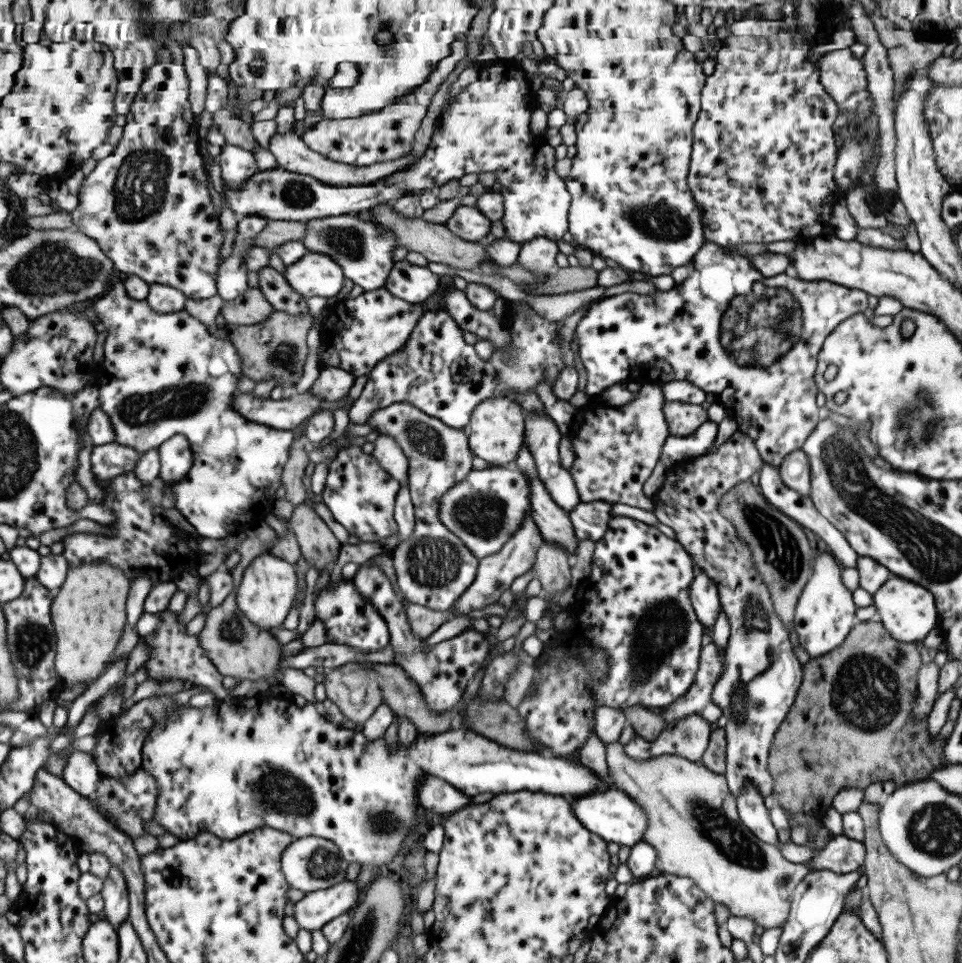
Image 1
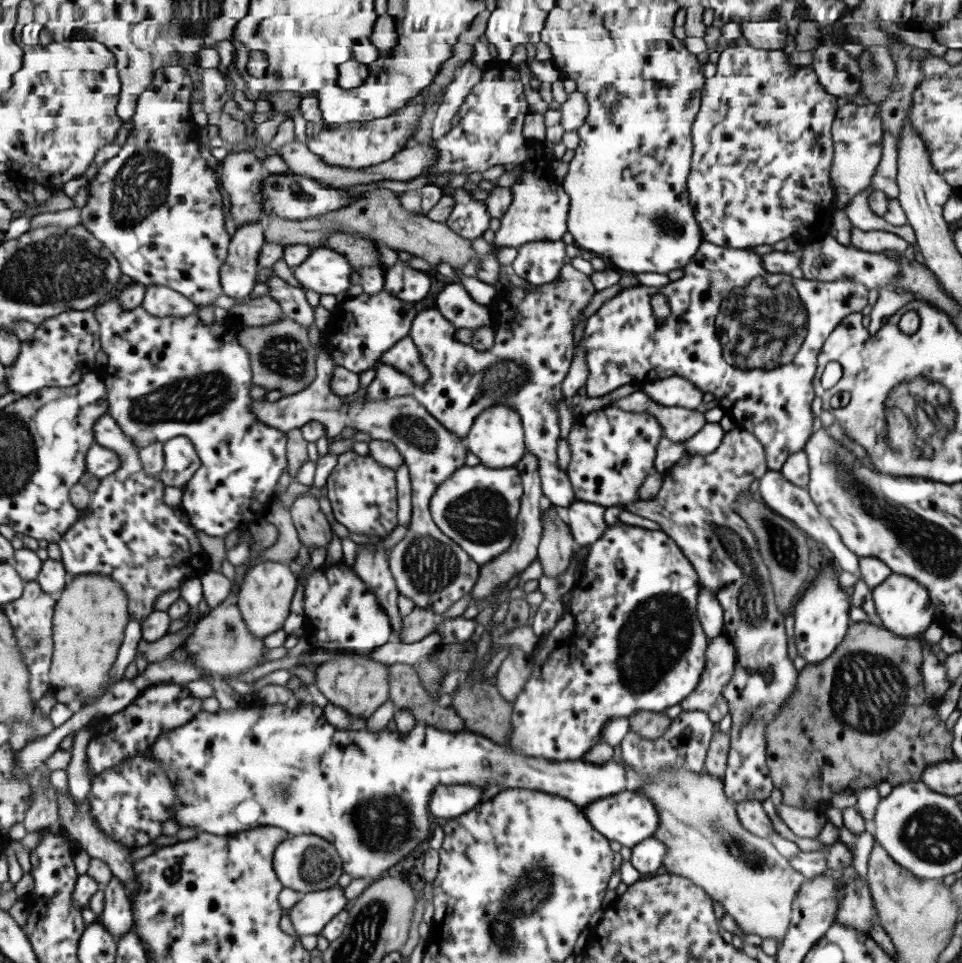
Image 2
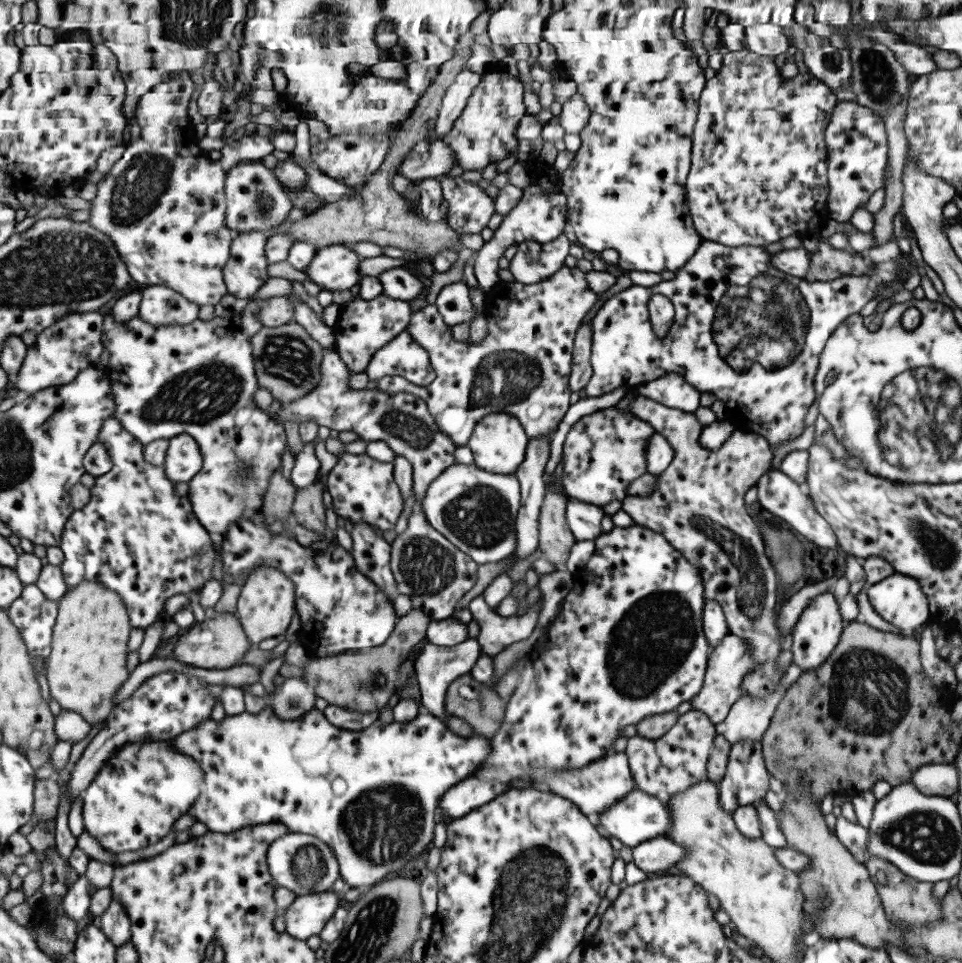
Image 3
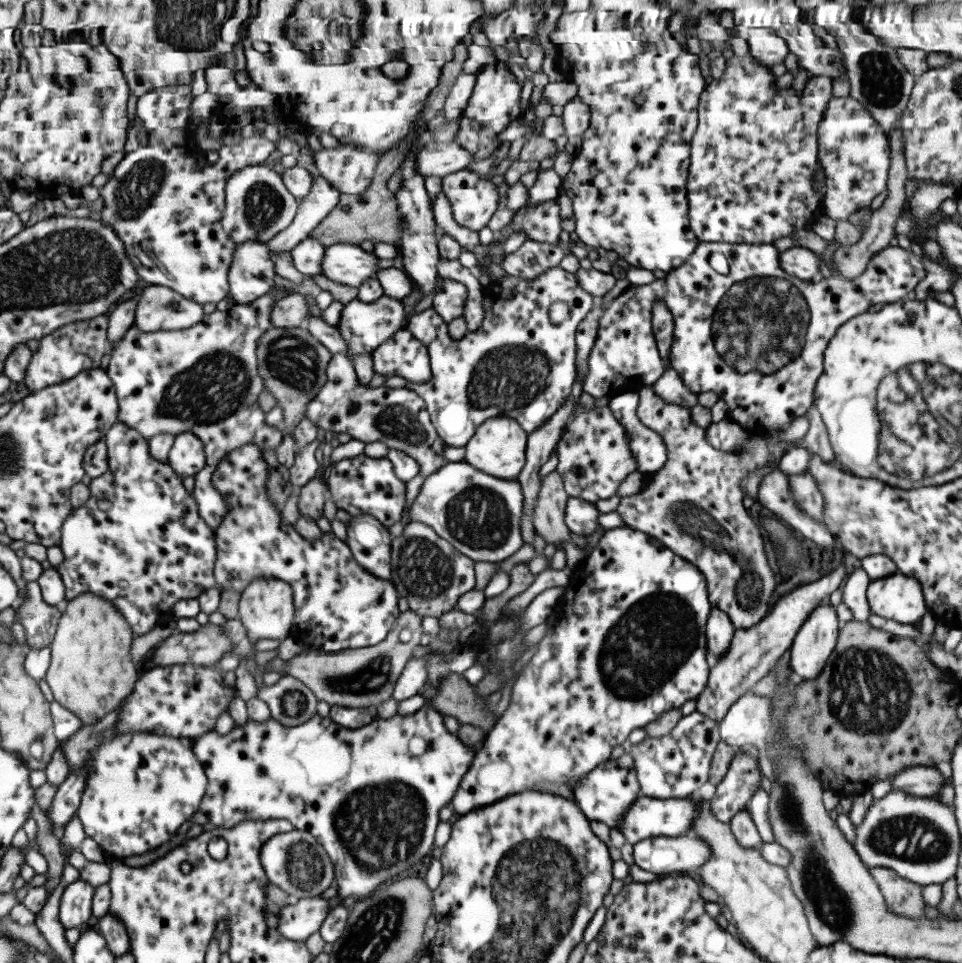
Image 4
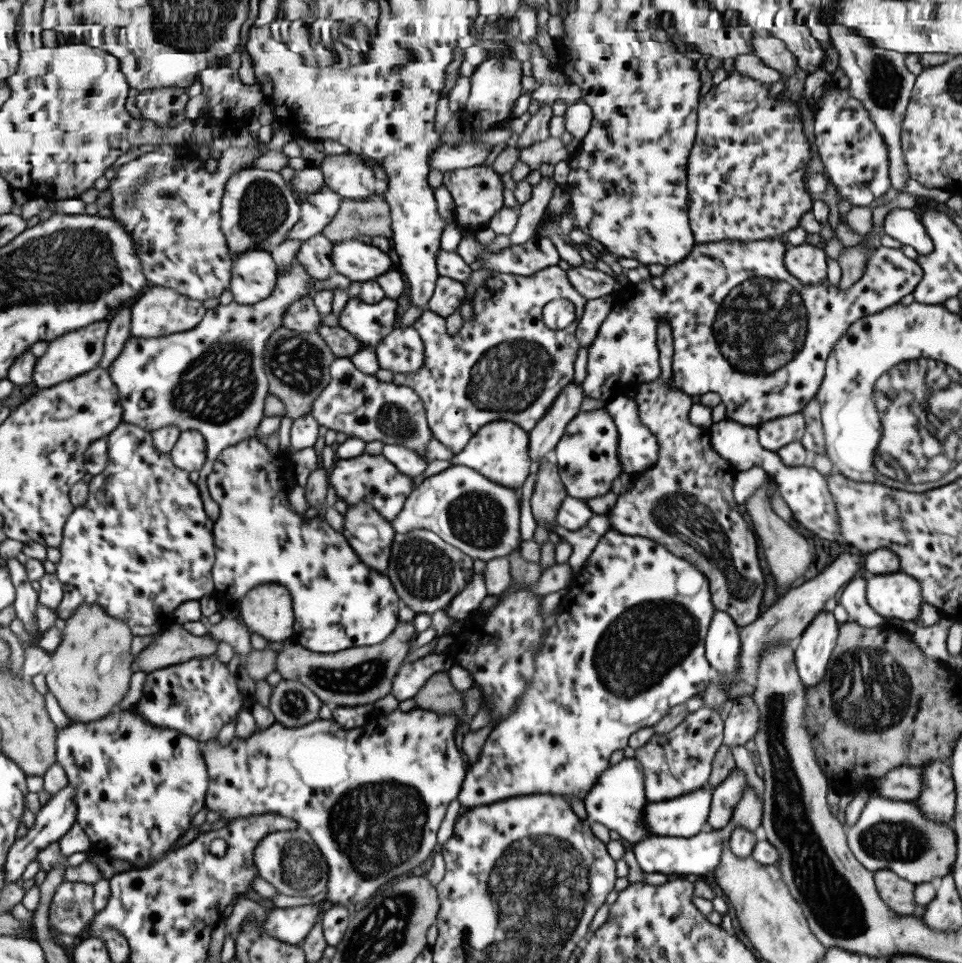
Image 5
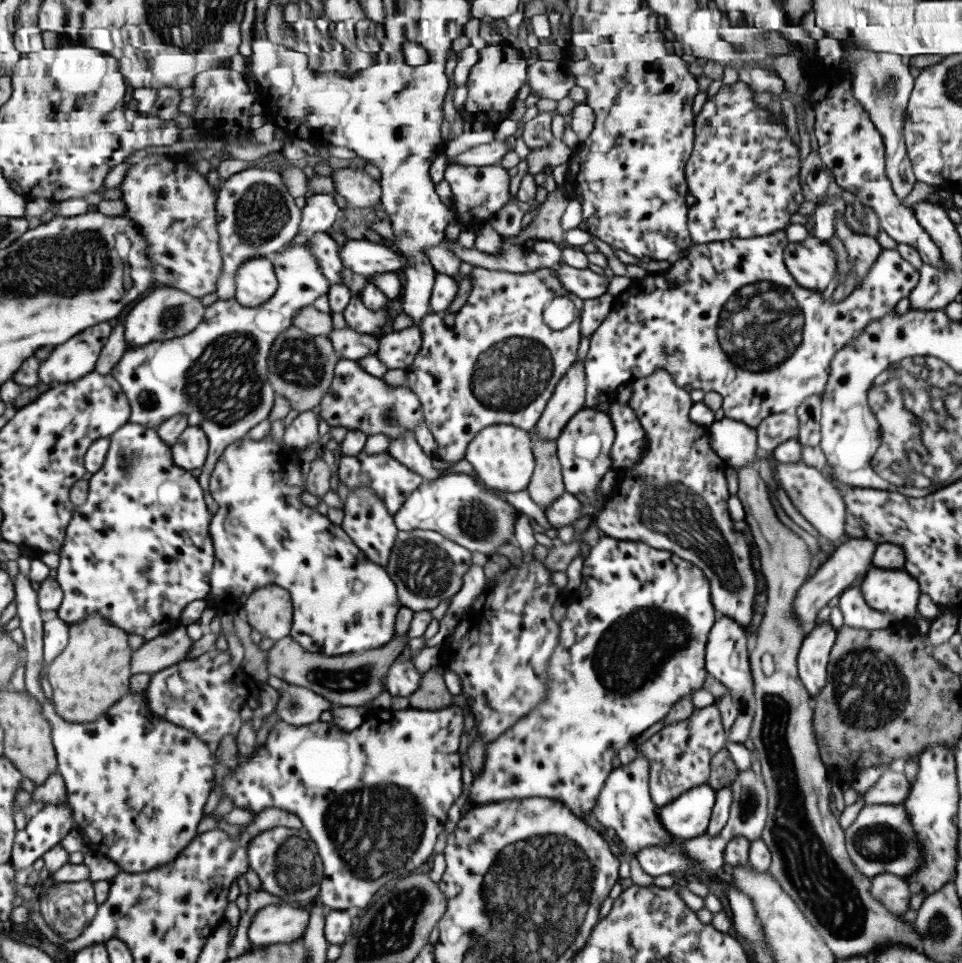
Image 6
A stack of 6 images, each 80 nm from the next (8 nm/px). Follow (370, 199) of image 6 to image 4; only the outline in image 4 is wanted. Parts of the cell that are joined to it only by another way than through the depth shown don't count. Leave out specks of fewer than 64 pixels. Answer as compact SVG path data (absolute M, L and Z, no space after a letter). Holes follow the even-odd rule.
M341 144L335 148L321 148L313 159L319 176L340 194L362 193L369 188L377 165L377 154L353 144Z

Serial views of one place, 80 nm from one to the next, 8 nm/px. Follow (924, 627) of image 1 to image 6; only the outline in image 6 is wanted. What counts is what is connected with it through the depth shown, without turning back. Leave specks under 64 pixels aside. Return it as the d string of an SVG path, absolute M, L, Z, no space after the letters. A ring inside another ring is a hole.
M869 566L857 583L863 600L871 610L886 614L893 621L903 621L917 618L916 604L920 596L918 583L910 574L899 569L883 569L879 566Z

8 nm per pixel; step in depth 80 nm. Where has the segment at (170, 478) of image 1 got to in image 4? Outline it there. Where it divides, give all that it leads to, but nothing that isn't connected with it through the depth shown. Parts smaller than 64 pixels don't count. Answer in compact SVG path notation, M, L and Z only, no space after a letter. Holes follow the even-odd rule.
M190 432L176 434L169 447L166 462L181 479L194 476L205 466L202 442Z

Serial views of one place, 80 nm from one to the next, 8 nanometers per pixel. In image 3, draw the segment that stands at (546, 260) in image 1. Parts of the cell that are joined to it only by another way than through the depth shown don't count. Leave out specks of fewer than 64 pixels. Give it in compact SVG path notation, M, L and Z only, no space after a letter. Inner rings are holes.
M563 233L552 242L544 244L527 240L517 245L515 255L502 264L515 281L535 284L549 278L550 274L563 266L570 244Z

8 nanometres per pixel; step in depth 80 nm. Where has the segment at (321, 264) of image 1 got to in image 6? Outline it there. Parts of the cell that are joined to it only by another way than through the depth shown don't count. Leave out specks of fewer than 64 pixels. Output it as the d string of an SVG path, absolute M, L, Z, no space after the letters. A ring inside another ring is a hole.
M346 239L338 252L342 266L349 268L353 274L363 276L366 280L374 274L397 273L400 275L408 261L403 255L395 252L390 245L374 244L366 239Z

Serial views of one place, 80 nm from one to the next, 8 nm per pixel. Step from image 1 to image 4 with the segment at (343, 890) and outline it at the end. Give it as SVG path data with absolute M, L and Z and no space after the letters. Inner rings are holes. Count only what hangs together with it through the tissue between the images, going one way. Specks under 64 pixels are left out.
M320 895L293 899L287 906L280 908L276 915L279 920L275 930L287 940L295 942L304 941L310 934L318 932L323 919L327 916L328 910L334 903L334 900L323 899Z

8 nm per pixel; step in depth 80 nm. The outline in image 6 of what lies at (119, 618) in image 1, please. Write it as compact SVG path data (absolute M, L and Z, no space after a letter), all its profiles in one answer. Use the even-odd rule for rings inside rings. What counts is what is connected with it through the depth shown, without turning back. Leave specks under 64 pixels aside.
M93 614L87 620L71 624L69 644L62 654L59 654L47 673L48 681L54 690L52 698L58 714L72 724L97 721L102 714L108 712L116 702L130 693L133 650L129 646L129 634L123 628L113 624L101 614Z

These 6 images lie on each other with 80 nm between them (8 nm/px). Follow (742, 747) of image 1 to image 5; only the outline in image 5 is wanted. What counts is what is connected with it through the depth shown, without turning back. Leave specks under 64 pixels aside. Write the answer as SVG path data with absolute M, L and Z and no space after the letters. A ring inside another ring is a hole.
M667 321L657 323L656 337L659 375L651 382L638 384L633 398L640 423L657 439L658 457L647 470L631 473L633 487L617 495L615 504L605 515L608 516L611 529L621 531L621 534L653 540L677 558L692 563L708 581L713 609L725 612L738 628L745 627L760 616L759 605L763 590L770 584L767 574L761 573L759 567L756 534L746 516L737 512L738 504L732 491L733 477L737 470L712 449L707 428L695 426L688 421L688 410L692 405L690 395L669 387L669 381L672 380L672 334ZM735 766L715 788L712 788L705 822L706 829L717 830L729 824L745 785L745 775L739 767Z

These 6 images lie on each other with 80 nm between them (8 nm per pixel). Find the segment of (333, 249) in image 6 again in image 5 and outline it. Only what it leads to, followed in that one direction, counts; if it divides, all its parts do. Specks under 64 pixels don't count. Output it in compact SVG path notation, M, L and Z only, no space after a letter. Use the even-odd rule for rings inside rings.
M317 234L308 240L301 241L301 246L294 258L310 278L323 280L334 272L331 257L329 257L333 245L329 239Z

